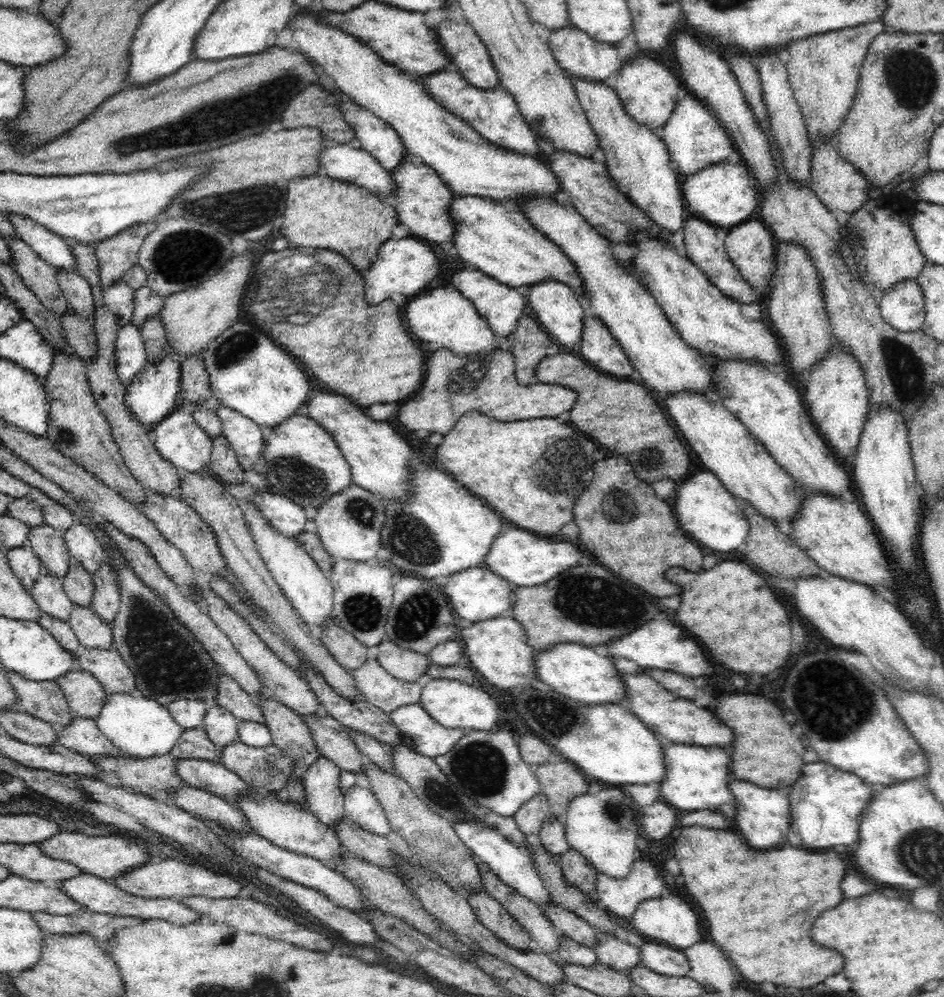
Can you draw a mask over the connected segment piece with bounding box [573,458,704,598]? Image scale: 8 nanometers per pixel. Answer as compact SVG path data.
M604 458L594 464L594 480L578 498L573 521L579 528L577 542L585 552L654 598L680 594L680 586L664 582L662 574L668 566L700 570L704 558L700 546L681 528L670 504L658 500L652 485L640 481L624 458Z

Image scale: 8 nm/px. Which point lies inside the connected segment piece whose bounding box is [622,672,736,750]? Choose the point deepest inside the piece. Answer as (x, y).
(677, 720)

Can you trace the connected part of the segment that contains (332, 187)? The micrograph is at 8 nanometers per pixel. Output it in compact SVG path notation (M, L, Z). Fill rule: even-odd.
M322 174L314 176L298 176L288 183L287 203L283 215L283 224L280 234L290 240L287 249L296 249L296 246L308 248L328 248L344 255L356 271L366 271L377 258L380 246L393 237L393 230L399 226L397 213L388 199L383 199L370 190L356 186L340 179L330 178Z

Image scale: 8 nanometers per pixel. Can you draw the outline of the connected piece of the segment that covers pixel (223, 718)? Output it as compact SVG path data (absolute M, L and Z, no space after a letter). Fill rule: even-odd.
M214 705L207 711L203 721L203 729L214 745L224 748L239 740L238 721L228 710Z

